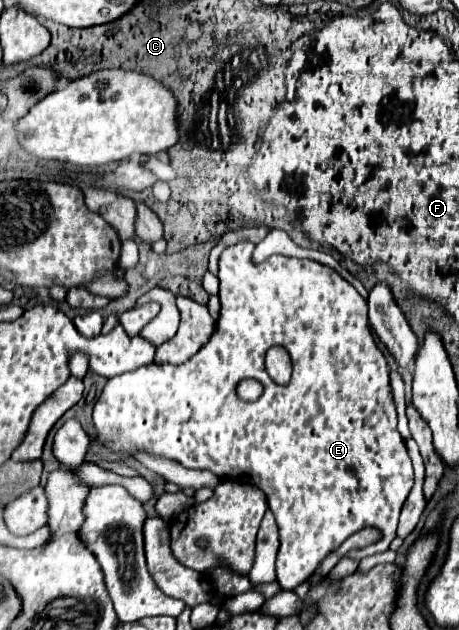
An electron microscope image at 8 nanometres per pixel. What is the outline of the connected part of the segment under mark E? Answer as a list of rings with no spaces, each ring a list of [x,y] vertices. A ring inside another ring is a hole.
[[[237,242],[233,246],[227,246],[221,252],[219,258],[219,300],[221,300],[221,318],[217,320],[217,328],[211,336],[211,340],[187,362],[183,364],[149,364],[141,366],[133,372],[119,374],[115,378],[109,378],[101,396],[95,402],[93,408],[93,422],[99,434],[99,442],[113,448],[119,454],[133,454],[133,452],[151,452],[157,456],[165,456],[171,460],[177,460],[185,468],[193,470],[209,470],[217,474],[221,480],[241,480],[241,482],[251,482],[253,486],[261,488],[267,498],[271,500],[271,512],[275,514],[275,521],[279,529],[279,554],[277,554],[277,582],[283,590],[293,590],[297,588],[303,580],[307,580],[315,568],[321,564],[321,560],[333,552],[341,542],[345,542],[351,534],[363,530],[363,528],[377,528],[381,532],[381,540],[359,550],[351,550],[349,558],[361,560],[365,556],[385,552],[391,544],[391,540],[397,536],[397,520],[401,506],[413,486],[413,466],[411,458],[405,448],[405,440],[397,432],[397,412],[395,412],[395,402],[393,402],[393,390],[389,384],[389,366],[383,356],[383,352],[377,348],[373,334],[369,332],[369,322],[367,322],[367,302],[359,296],[359,292],[343,280],[335,270],[315,262],[315,260],[299,260],[299,258],[287,258],[287,256],[269,256],[261,264],[251,262],[251,252],[253,252],[253,242]],[[271,346],[283,346],[288,351],[293,364],[293,376],[291,376],[287,386],[275,384],[263,366],[265,352]],[[253,378],[263,384],[263,394],[255,402],[243,402],[235,394],[235,386],[239,380]]]

